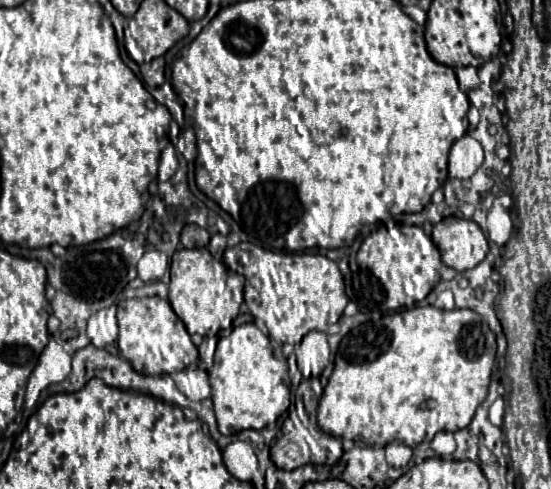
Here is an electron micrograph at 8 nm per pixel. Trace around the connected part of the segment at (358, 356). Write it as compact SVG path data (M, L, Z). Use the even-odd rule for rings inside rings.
M418 306L378 316L356 326L342 338L334 358L334 372L320 398L318 426L336 438L356 440L358 436L364 444L386 446L390 442L402 442L412 448L430 442L436 432L456 432L470 424L476 408L484 402L494 356L496 338L486 320L472 310Z

